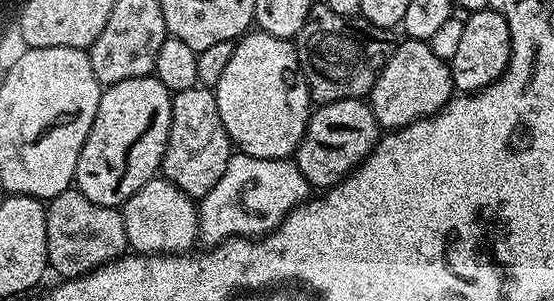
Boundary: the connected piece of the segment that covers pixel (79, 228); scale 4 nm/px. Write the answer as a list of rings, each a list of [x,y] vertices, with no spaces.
[[[72,187],[46,202],[47,263],[63,279],[84,277],[90,269],[115,261],[128,252],[127,236],[122,212],[85,199],[85,195]]]

